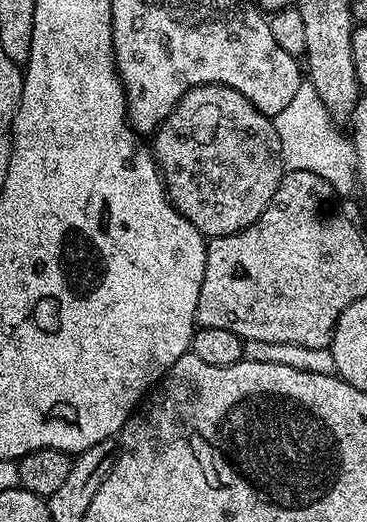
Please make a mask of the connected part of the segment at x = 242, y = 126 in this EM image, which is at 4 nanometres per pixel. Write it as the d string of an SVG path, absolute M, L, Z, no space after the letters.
M229 86L187 90L150 145L172 207L208 240L254 224L286 173L273 119Z

